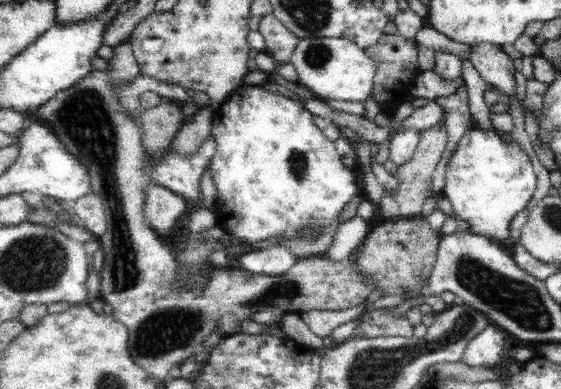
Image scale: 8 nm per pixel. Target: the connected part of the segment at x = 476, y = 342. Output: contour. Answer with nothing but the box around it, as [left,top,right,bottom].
[461,324,507,368]

